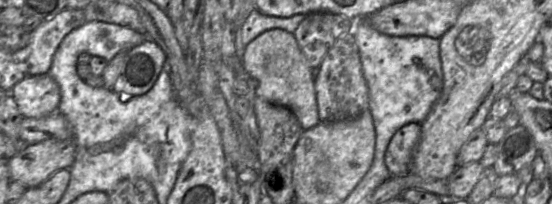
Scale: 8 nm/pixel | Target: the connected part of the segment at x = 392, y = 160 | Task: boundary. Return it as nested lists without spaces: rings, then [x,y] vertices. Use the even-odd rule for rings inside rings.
[[[408,123],[391,138],[385,152],[384,161],[391,177],[405,176],[410,172],[413,152],[421,135],[420,123]]]

